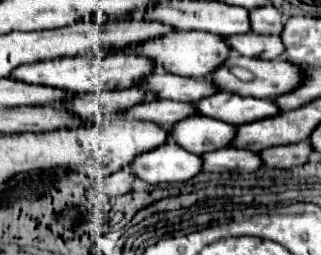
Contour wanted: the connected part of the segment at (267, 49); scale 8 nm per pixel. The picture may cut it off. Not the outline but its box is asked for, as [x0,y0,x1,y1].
[226,34,286,58]

